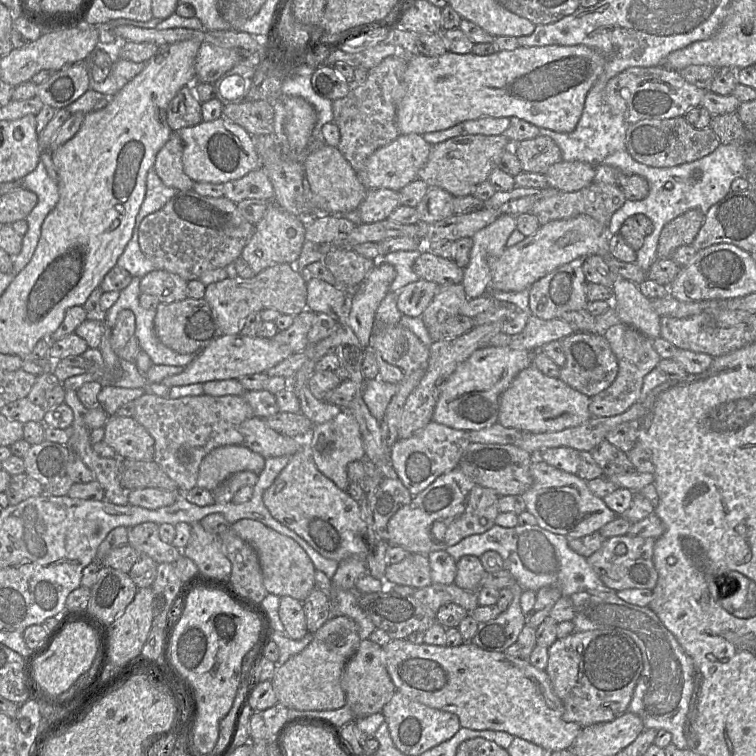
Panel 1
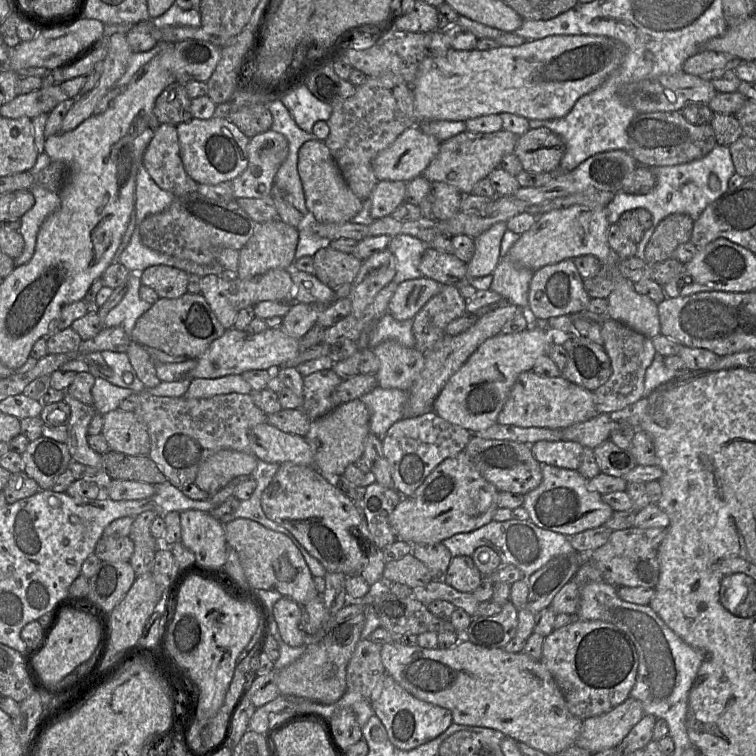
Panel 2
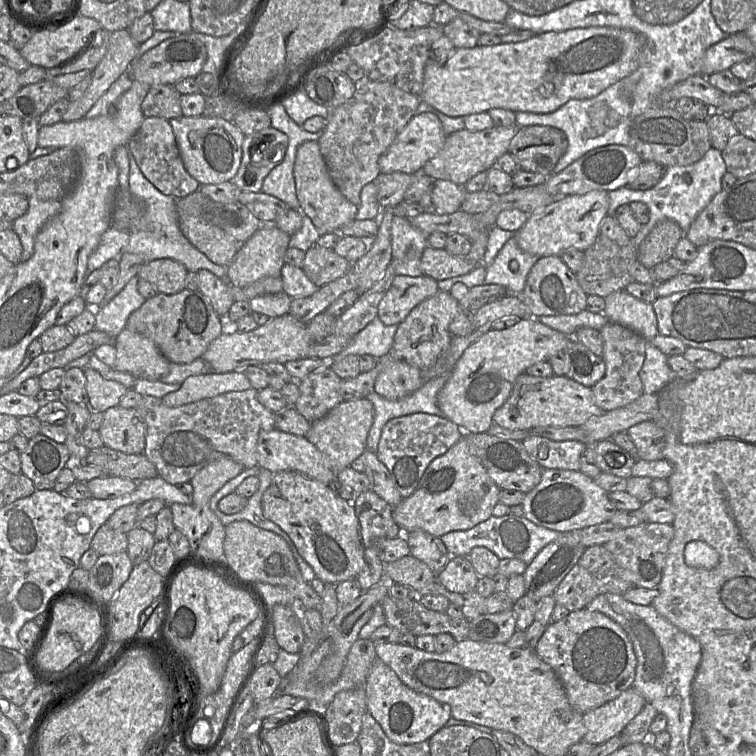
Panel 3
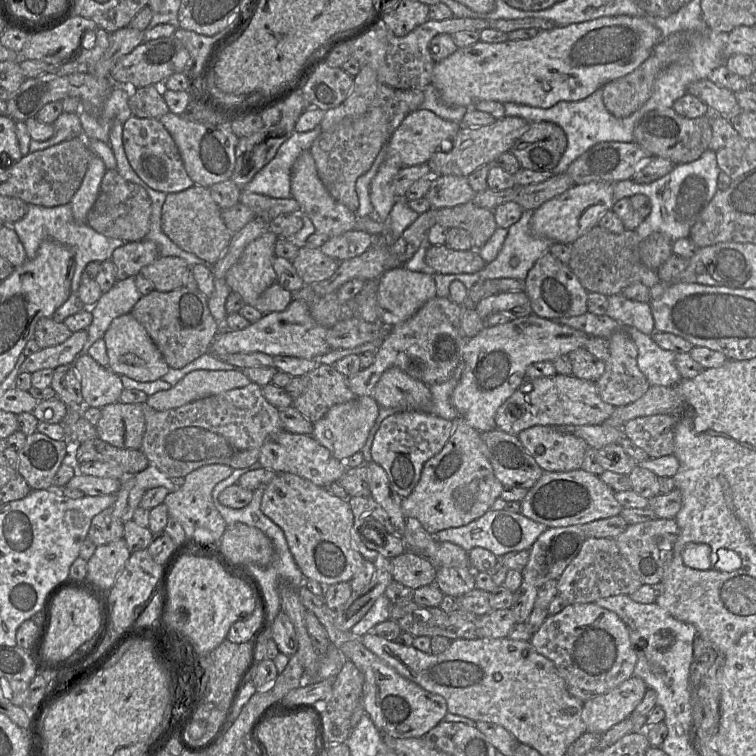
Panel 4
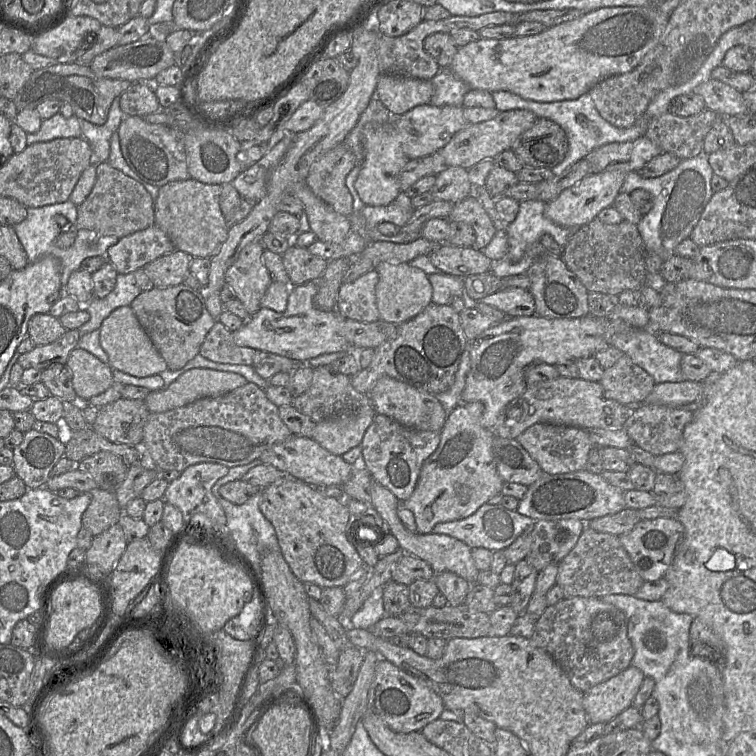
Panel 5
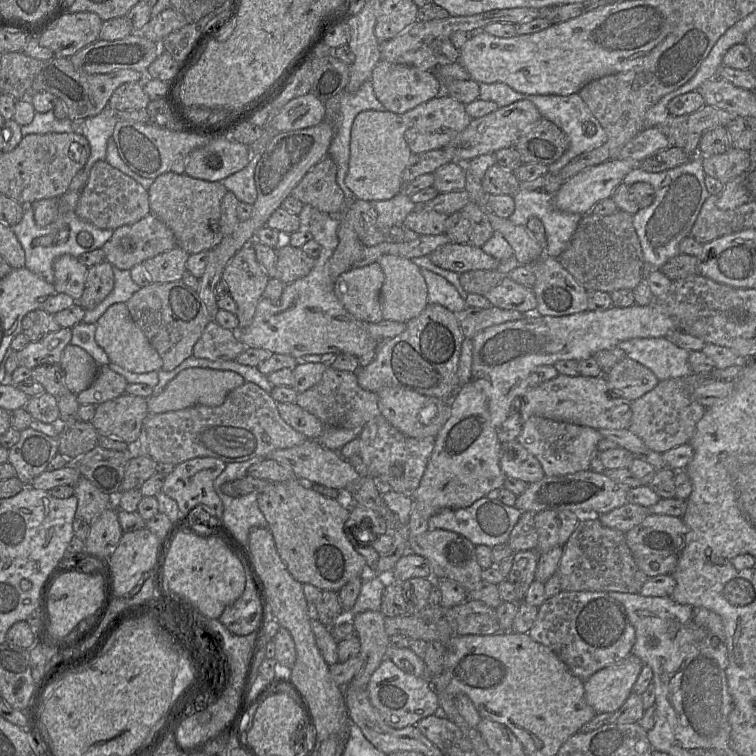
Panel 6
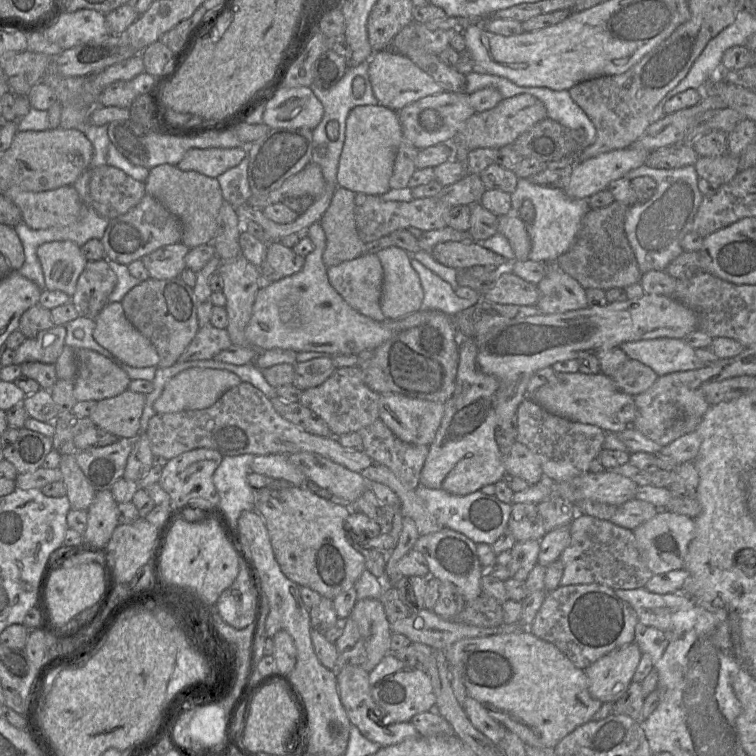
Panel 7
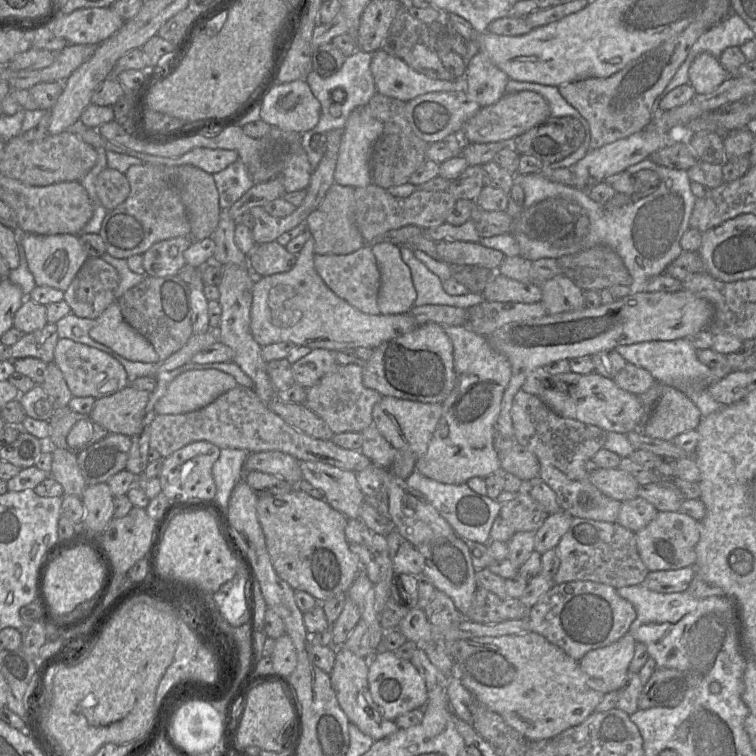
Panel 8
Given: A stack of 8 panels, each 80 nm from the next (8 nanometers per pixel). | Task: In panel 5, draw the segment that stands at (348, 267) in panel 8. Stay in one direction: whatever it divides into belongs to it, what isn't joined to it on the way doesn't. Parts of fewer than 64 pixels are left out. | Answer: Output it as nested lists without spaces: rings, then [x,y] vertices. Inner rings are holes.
[[[376,268],[361,275],[353,282],[344,282],[340,286],[337,311],[346,319],[359,322],[380,320],[376,304],[376,286],[379,274]]]

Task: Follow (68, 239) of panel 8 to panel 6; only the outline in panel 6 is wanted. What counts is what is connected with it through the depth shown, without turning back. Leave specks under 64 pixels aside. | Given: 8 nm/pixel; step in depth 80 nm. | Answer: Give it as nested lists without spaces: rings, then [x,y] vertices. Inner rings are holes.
[[[62,255],[53,262],[53,285],[56,292],[71,296],[76,302],[81,297],[88,267],[79,258]]]

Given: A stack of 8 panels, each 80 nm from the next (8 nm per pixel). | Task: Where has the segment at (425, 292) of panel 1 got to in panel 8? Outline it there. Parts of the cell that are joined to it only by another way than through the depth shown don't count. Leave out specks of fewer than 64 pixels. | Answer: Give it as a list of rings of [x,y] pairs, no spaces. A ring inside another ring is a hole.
[[[389,242],[371,246],[381,274],[378,307],[381,314],[408,313],[417,297],[411,271],[402,260],[400,247]]]

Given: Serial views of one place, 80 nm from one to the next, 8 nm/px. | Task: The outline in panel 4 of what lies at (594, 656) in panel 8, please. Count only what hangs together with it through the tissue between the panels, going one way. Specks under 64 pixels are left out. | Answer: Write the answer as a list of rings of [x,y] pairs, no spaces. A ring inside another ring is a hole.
[[[633,675],[609,692],[584,702],[582,720],[587,731],[603,734],[628,718],[643,699],[646,690],[644,681]]]

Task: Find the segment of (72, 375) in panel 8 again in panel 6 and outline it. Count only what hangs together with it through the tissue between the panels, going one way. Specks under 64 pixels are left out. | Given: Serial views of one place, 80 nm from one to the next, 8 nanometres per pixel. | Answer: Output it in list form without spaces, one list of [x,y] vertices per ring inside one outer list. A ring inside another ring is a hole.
[[[109,365],[98,366],[97,374],[91,385],[76,395],[80,405],[98,405],[125,393],[127,380],[113,371]]]

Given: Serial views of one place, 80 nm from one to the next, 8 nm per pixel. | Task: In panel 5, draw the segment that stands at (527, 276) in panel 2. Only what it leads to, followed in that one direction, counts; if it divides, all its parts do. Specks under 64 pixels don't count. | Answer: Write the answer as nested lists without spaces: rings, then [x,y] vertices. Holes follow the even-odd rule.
[[[533,199],[519,203],[520,207],[517,217],[507,226],[507,254],[501,260],[495,261],[490,269],[492,274],[501,279],[527,272],[535,260],[527,254],[527,248],[535,242],[540,242],[540,238],[543,234],[549,234],[561,247],[565,247],[573,231],[573,229],[560,226],[544,216],[546,202]]]

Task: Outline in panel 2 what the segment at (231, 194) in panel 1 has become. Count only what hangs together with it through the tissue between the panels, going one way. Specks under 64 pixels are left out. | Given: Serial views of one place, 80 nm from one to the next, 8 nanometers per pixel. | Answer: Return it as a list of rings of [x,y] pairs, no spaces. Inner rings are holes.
[[[270,129],[250,138],[247,153],[247,168],[230,180],[235,199],[271,195],[275,174],[288,155],[287,138]]]

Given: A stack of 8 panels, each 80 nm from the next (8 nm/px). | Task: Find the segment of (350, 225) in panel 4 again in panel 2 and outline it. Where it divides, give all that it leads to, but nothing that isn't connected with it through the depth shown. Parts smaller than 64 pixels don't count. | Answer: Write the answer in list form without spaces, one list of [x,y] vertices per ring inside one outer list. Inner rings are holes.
[[[308,140],[300,147],[297,170],[303,187],[306,207],[316,222],[347,222],[362,209],[363,201],[345,182],[324,141]]]

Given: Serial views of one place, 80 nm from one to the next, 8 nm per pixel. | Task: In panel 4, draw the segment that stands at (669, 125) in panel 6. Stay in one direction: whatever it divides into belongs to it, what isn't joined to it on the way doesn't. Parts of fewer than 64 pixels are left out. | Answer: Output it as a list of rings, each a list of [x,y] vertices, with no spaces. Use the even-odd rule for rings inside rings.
[[[672,107],[652,110],[635,124],[634,142],[650,156],[668,159],[675,165],[693,162],[708,150],[712,135],[712,115],[690,119],[680,116]]]

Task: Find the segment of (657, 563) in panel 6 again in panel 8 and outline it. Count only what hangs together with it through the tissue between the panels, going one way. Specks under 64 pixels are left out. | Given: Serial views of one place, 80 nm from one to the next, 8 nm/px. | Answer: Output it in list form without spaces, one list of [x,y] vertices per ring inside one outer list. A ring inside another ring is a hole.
[[[658,511],[655,518],[635,535],[640,558],[649,571],[676,570],[695,565],[695,548],[701,530],[700,522],[689,515],[679,511]]]

